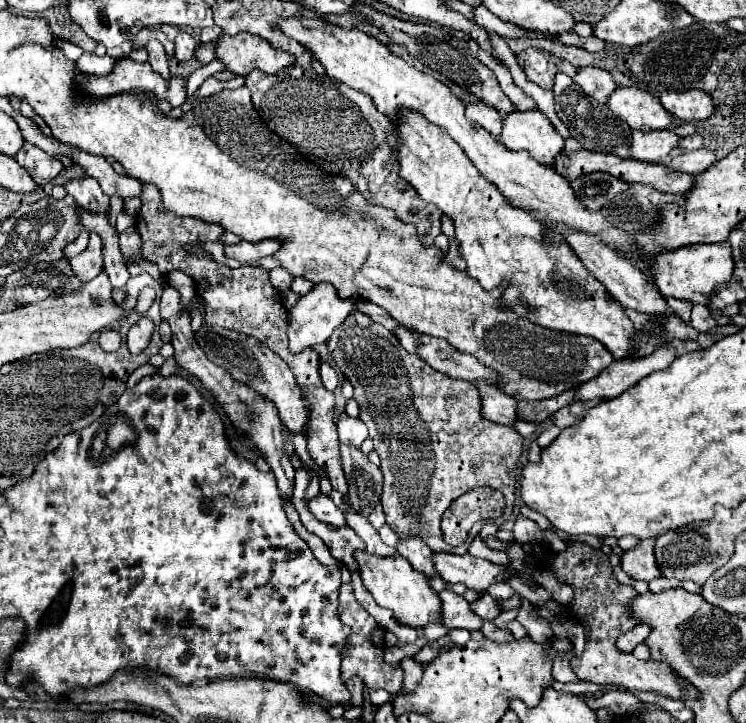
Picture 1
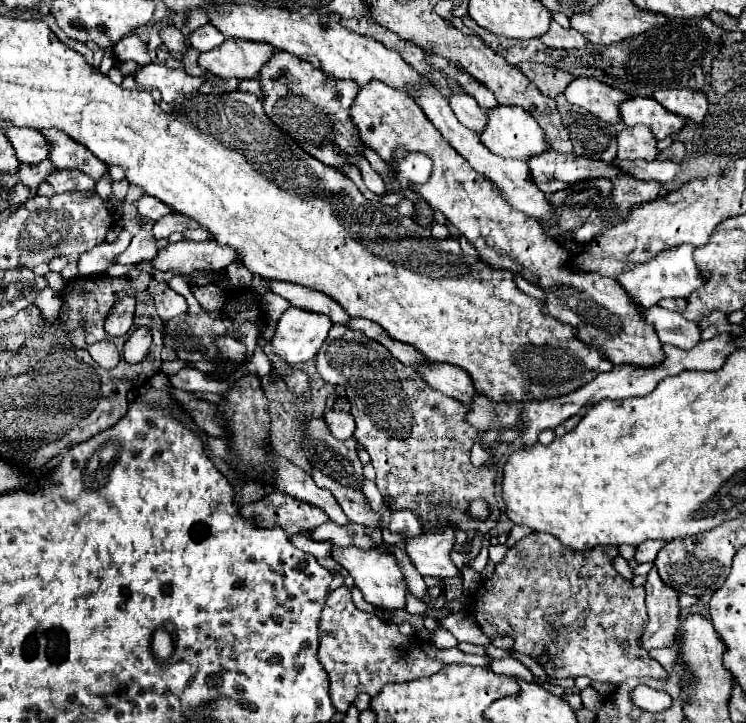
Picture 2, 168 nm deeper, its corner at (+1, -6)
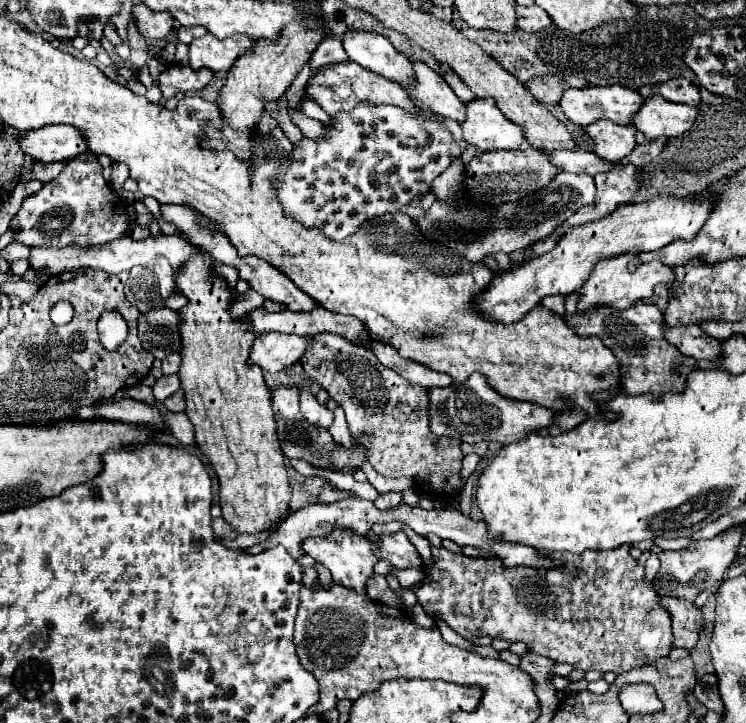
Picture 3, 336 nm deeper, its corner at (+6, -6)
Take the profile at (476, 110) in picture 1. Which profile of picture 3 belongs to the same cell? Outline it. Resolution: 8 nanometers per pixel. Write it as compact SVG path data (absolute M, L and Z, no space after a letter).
M423 63L413 65L417 71L417 91L411 99L417 107L429 107L437 115L445 115L457 123L465 121L465 103L451 91L445 79Z

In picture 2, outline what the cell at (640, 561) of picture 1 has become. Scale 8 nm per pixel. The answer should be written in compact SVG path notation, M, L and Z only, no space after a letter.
M656 569L648 573L646 589L646 607L648 607L648 623L642 635L642 647L676 647L678 631L682 625L678 593L662 583Z

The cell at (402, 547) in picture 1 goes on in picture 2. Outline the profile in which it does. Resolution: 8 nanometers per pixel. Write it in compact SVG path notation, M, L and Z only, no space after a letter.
M392 511L388 529L390 531L406 531L406 537L420 535L420 531L422 531L420 521L414 517L412 511Z

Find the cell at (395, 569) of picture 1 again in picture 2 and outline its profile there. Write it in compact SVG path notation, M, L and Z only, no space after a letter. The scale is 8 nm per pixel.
M354 545L350 547L332 547L332 559L340 563L352 577L356 587L362 591L362 597L372 603L380 605L384 609L404 609L406 605L406 581L402 571L396 565L396 559L392 553L384 553L378 549L358 549Z

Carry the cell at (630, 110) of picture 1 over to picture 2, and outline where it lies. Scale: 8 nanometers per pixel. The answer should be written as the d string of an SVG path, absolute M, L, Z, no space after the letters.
M654 97L628 99L620 107L620 115L622 115L624 125L628 125L628 127L634 127L638 123L650 127L650 131L656 139L676 135L686 123L686 119L682 119L680 115L666 111Z

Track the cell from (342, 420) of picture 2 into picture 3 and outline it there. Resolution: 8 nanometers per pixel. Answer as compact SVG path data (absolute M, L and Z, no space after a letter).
M307 389L301 391L301 413L303 413L303 417L305 417L309 423L313 423L313 425L317 425L317 427L329 429L331 423L333 423L333 413L331 413L329 409L321 407L321 405L317 403L317 399L315 399Z

